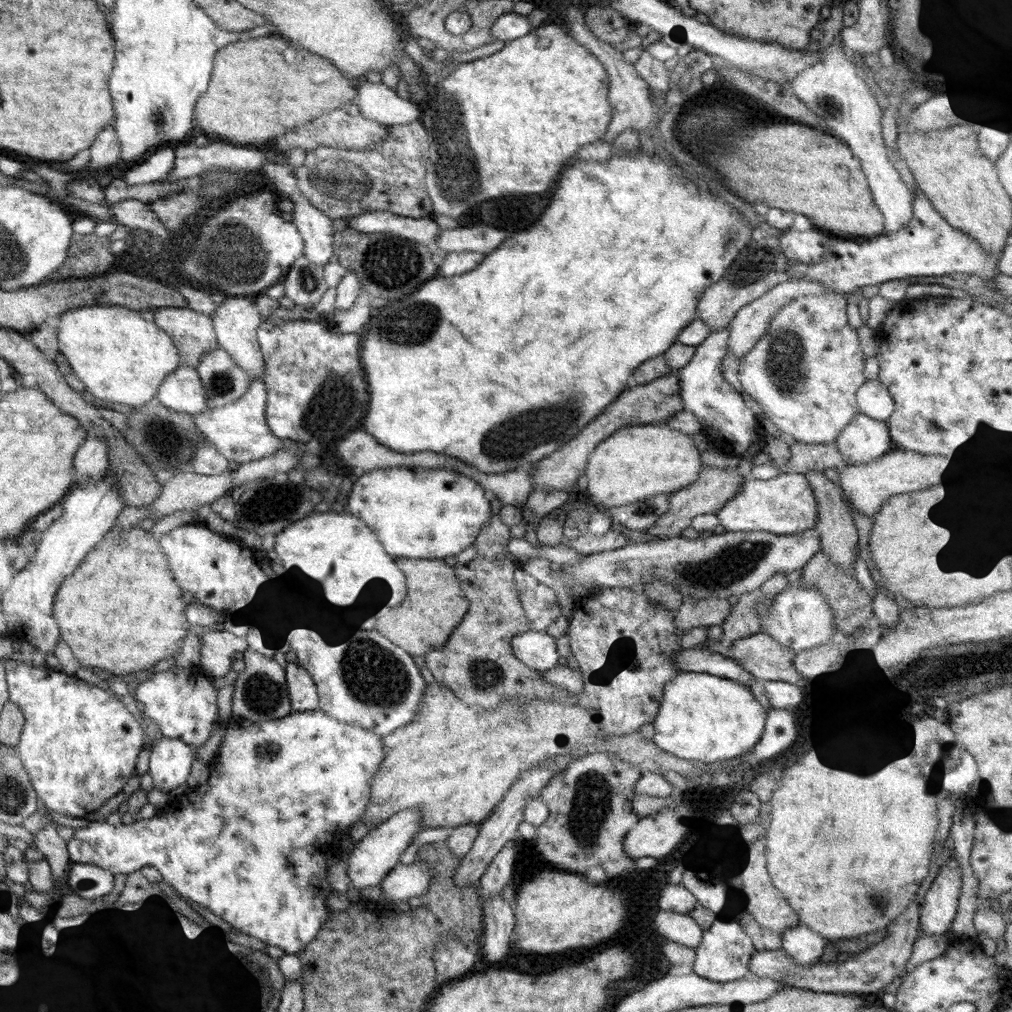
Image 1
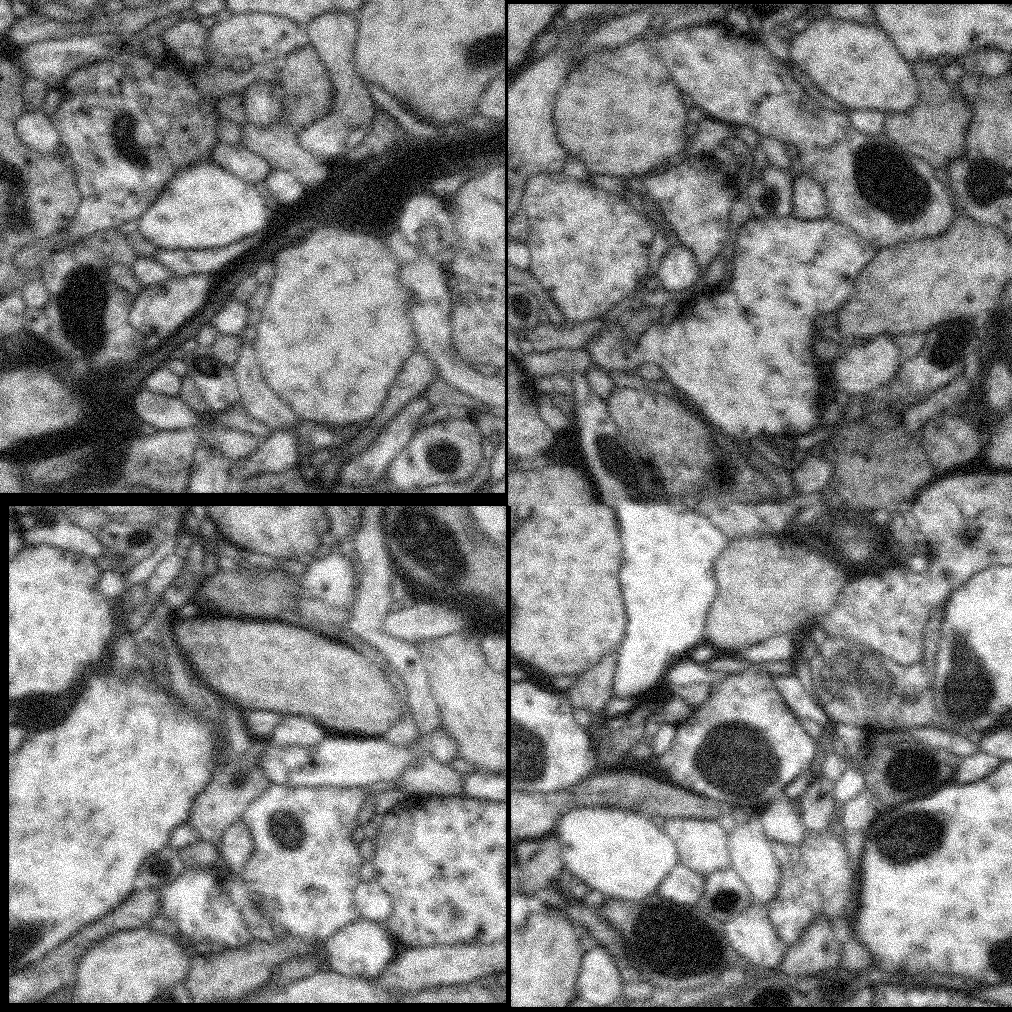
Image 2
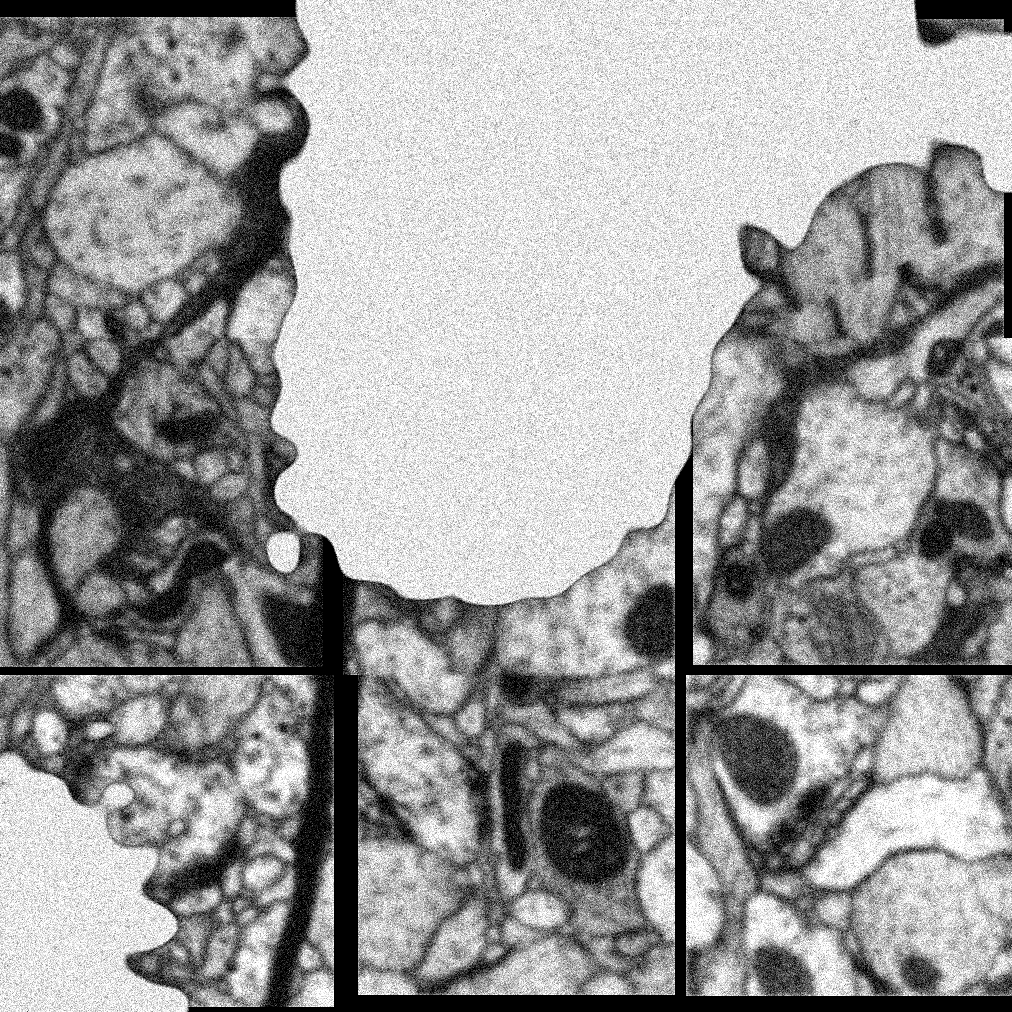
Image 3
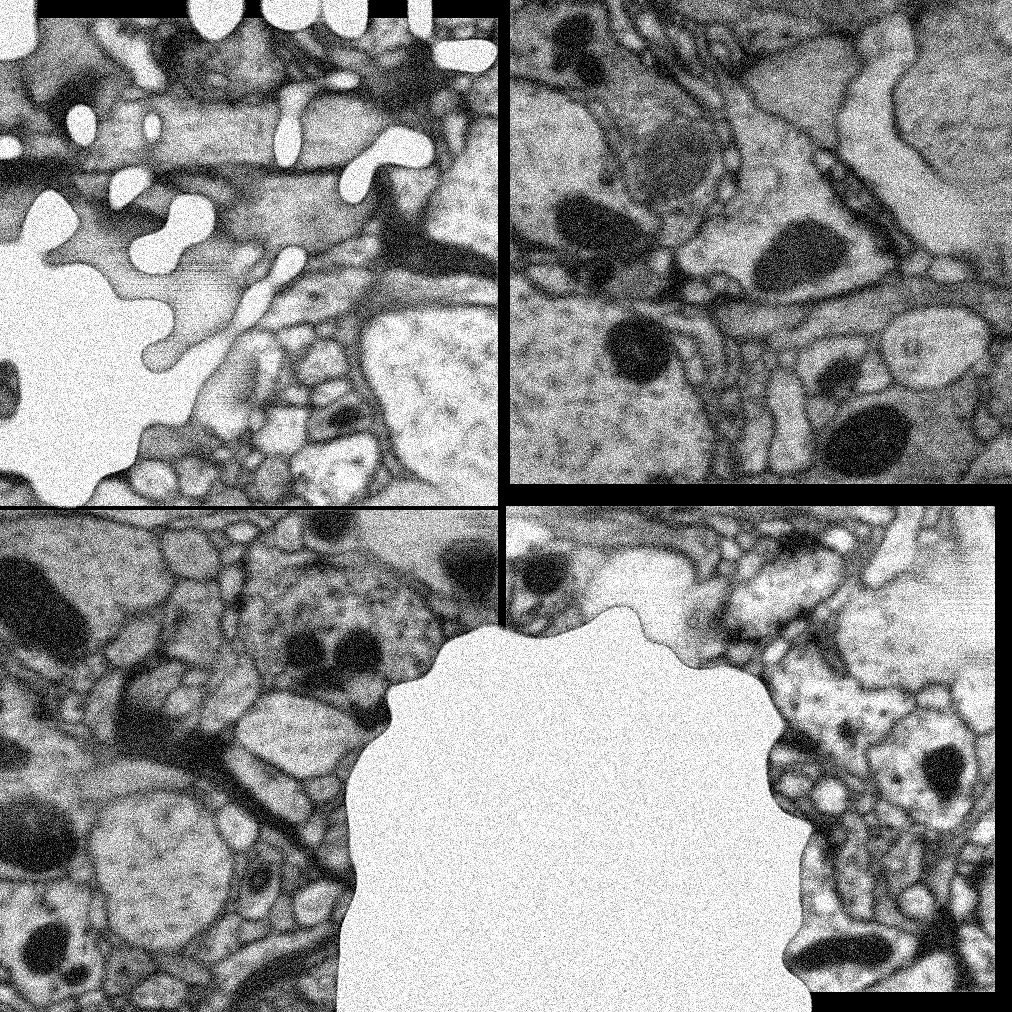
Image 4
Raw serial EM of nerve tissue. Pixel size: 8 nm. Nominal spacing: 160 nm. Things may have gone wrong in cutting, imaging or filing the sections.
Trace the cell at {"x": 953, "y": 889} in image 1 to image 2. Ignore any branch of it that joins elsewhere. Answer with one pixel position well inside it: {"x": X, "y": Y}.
{"x": 365, "y": 470}

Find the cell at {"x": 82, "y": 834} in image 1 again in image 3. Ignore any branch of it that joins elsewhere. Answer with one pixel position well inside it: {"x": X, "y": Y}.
{"x": 149, "y": 816}

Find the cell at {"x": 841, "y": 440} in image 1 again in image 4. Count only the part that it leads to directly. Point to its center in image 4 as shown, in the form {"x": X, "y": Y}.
{"x": 156, "y": 480}

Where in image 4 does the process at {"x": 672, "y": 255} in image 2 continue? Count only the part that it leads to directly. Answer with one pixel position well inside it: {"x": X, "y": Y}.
{"x": 829, "y": 795}

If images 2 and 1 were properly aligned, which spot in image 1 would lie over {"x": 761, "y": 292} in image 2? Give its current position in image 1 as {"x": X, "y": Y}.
{"x": 253, "y": 795}

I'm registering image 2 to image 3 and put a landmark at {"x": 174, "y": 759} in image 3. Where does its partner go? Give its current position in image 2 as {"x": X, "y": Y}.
{"x": 796, "y": 351}

